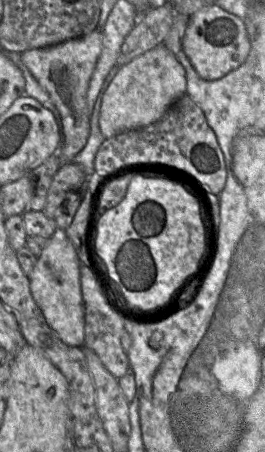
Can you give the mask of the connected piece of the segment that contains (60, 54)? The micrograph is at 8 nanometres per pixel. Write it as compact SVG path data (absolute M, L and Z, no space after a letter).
M102 30L51 47L21 53L21 61L33 78L49 95L61 117L65 144L57 155L62 163L72 162L85 147L90 133L89 108L86 102L89 81L102 49Z

